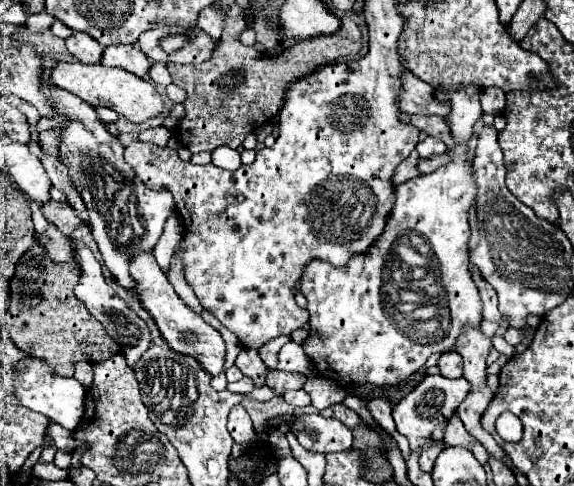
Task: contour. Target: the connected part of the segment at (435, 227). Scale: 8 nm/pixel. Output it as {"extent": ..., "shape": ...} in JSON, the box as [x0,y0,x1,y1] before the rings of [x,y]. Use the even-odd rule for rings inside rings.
{"extent":[301,85,483,387],"shape":[[[459,85],[455,91],[435,89],[435,99],[441,103],[445,101],[451,107],[449,115],[445,115],[451,137],[455,141],[455,145],[447,151],[451,155],[451,161],[429,175],[409,179],[395,187],[395,205],[391,209],[387,225],[383,233],[377,237],[377,241],[365,253],[355,255],[353,261],[349,261],[343,267],[333,267],[327,263],[311,263],[305,267],[305,273],[301,275],[301,293],[309,301],[307,311],[311,331],[309,337],[303,341],[303,351],[313,361],[321,377],[333,379],[339,385],[343,385],[343,381],[349,385],[375,385],[375,387],[399,385],[401,381],[409,379],[415,371],[419,371],[433,353],[451,351],[453,341],[459,337],[465,325],[477,325],[477,327],[481,325],[483,303],[471,279],[469,255],[467,255],[467,241],[469,241],[467,213],[469,207],[475,203],[477,193],[473,167],[467,155],[469,151],[467,143],[473,135],[477,119],[483,115],[479,93],[481,89],[477,85]],[[407,235],[415,235],[415,242],[420,242],[420,238],[423,237],[424,242],[429,243],[429,249],[433,251],[439,267],[441,293],[433,293],[433,297],[427,297],[427,301],[417,301],[417,305],[413,305],[413,311],[407,311],[403,315],[403,287],[413,287],[413,283],[409,283],[409,267],[399,259],[395,243],[403,241],[403,237]]]}

